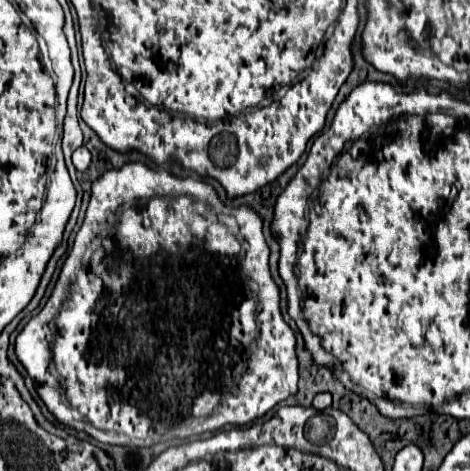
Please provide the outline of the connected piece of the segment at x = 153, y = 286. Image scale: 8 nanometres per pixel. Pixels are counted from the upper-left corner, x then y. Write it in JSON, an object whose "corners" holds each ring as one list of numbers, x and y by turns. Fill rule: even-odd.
{"corners":[[130,162,130,164,126,164,126,166,122,166,122,168,120,168,120,170,110,170,110,172,106,172,106,174,102,174,102,178,100,178,100,180,96,180,96,182,94,182,94,184,92,184,92,198,90,198,90,204,88,204,88,210,86,210,86,220,84,220,84,224,82,224,82,228,80,228,80,232,78,232,78,236,76,236,76,237,75,237,75,241,74,241,74,244,73,244,73,248,72,248,72,250,71,250,71,251,70,251,70,253,69,253,69,255,68,255,68,256,67,256,67,258,66,258,66,259,65,259,65,262,64,262,64,264,63,264,63,266,62,266,62,269,61,269,61,272,60,272,60,275,59,275,59,279,58,279,58,280,57,280,57,282,56,282,56,285,55,285,55,287,54,287,54,290,53,290,53,292,52,292,52,295,51,295,51,296,50,296,50,298,49,298,49,299,51,299,51,300,49,300,49,301,48,301,48,302,47,302,47,303,46,303,46,305,45,305,45,306,44,306,44,308,43,308,43,309,42,309,42,310,41,310,41,312,40,312,40,313,39,313,39,314,37,314,37,315,36,315,36,316,35,316,35,317,33,317,33,318,32,318,32,319,31,319,31,320,30,320,30,321,29,321,29,322,28,322,28,323,27,323,27,324,26,324,26,326,24,326,24,330,22,330,22,334,18,334,18,338,16,338,16,356,18,356,18,360,20,360,20,362,22,362,22,364,24,364,24,368,26,368,26,370,28,370,28,374,30,374,30,376,32,376,32,380,36,380,36,386,38,386,38,394,40,394,40,396,42,396,42,400,44,400,44,402,46,402,46,406,48,406,48,410,50,410,50,412,52,412,52,414,54,414,54,416,56,416,56,418,58,418,58,420,59,420,59,421,60,421,60,422,61,422,61,423,63,423,63,424,65,424,65,425,67,425,67,426,69,426,69,427,71,427,71,428,74,428,74,429,75,429,75,430,77,430,77,431,85,431,85,432,86,432,86,433,87,433,87,434,88,434,88,435,90,435,90,436,91,436,91,437,93,437,93,438,94,438,94,432,92,432,92,430,94,430,94,428,95,428,95,427,94,427,94,426,96,426,96,428,100,428,100,430,104,430,104,432,106,432,106,430,108,430,108,432,122,432,122,434,118,434,118,436,120,436,120,438,122,438,122,440,120,440,120,442,122,442,122,444,110,444,110,445,118,445,118,446,122,446,122,447,125,447,125,446,129,446,129,447,130,447,130,448,139,448,139,447,142,447,142,446,152,446,152,445,154,445,154,444,157,444,157,443,158,443,158,442,160,442,160,440,170,440,170,438,188,438,188,436,194,436,194,434,202,434,202,432,214,432,214,430,220,430,220,428,222,428,222,426,228,426,228,424,232,424,232,426,244,426,244,424,248,424,248,422,252,422,252,420,256,420,256,418,262,418,262,416,264,416,264,414,266,414,266,412,270,412,270,410,272,410,272,408,274,408,274,406,276,406,276,404,278,404,278,402,282,402,282,400,286,400,286,398,288,398,288,396,292,396,292,394,296,394,296,390,298,390,298,358,296,358,296,350,294,350,294,348,296,348,296,338,294,338,294,332,292,332,292,328,290,328,290,326,288,326,288,324,286,324,286,322,284,322,284,318,282,318,282,314,280,314,280,290,278,290,278,286,276,286,276,284,274,284,274,280,272,280,272,276,270,276,270,270,268,270,268,254,270,254,270,250,268,250,268,244,266,244,266,240,264,240,264,234,262,234,262,222,260,222,260,218,258,218,258,216,256,216,256,214,254,214,254,212,252,212,252,210,250,210,250,208,246,208,246,206,242,206,242,210,230,210,230,208,226,208,226,206,224,206,224,204,220,204,220,200,218,200,218,198,216,198,216,192,214,192,214,190,212,190,212,188,210,188,210,186,208,186,208,184,204,184,204,182,200,182,200,180,194,180,194,178,186,178,186,180,184,180,184,178,174,178,174,176,172,176,172,174,168,174,168,172,156,172,156,170,150,170,150,168,146,168,146,166,144,166,144,164,142,164,142,162],[110,214,114,214,114,218,116,218,116,232,114,232,114,240,116,240,116,246,114,246,114,248,112,248,112,250,106,250,106,248,104,248,104,246,100,246,100,248,98,248,98,250,96,250,96,252,94,252,94,254,92,254,92,258,90,258,90,260,88,260,88,264,86,264,86,266,82,266,82,260,84,260,84,254,86,254,86,248,88,248,88,246,90,246,90,244,92,244,92,242,94,242,94,240,96,240,96,238,100,238,100,236,102,236,102,232,104,232,104,230,106,230,106,228,108,228,108,226,110,226],[218,216,226,216,226,218,236,218,236,228,238,228,238,236,232,236,232,234,230,234,230,232,228,232,228,228,224,228,224,226,222,226,222,224,220,224,220,222,218,222],[240,250,244,250,244,260,242,260,242,264,240,264,240,266,242,266,242,272,244,272,244,276,248,276,248,278,252,278,252,280,256,280,256,284,258,284,258,296,256,296,256,304,254,304,254,300,250,300,250,296,246,296,246,294,248,294,248,292,244,292,244,290,242,290,242,282,240,282,240,278,238,278,238,276,240,276,240,274,238,274,238,270,240,270,240,266,236,266,236,264,234,264,234,262,236,262,236,260,234,260,234,258,238,258,238,256,240,256]]}

